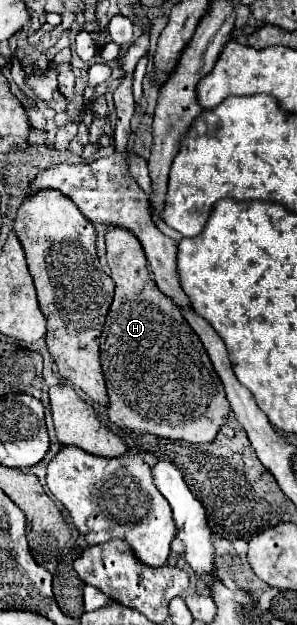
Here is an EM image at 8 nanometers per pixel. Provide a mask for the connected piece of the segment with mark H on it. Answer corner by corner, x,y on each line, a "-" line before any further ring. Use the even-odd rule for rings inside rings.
107,226
105,246
107,264
115,282
115,298
101,334
101,366
109,394
109,420
115,424
121,420
127,432
147,432
159,438
185,440
193,444
211,442
227,422
231,408
199,336
183,318
181,310
161,294
157,284
149,278
145,252
133,232
121,226

